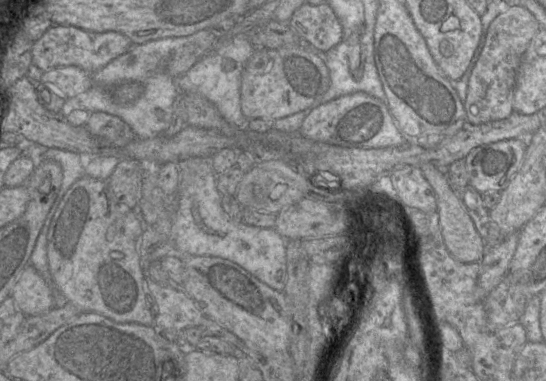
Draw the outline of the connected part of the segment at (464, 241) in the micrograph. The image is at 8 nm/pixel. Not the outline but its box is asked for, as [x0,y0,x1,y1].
[419,163,486,263]

